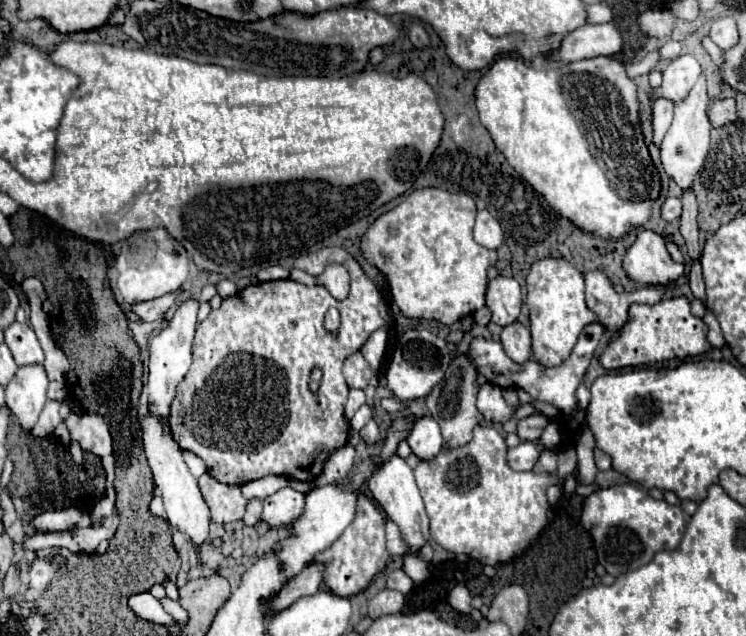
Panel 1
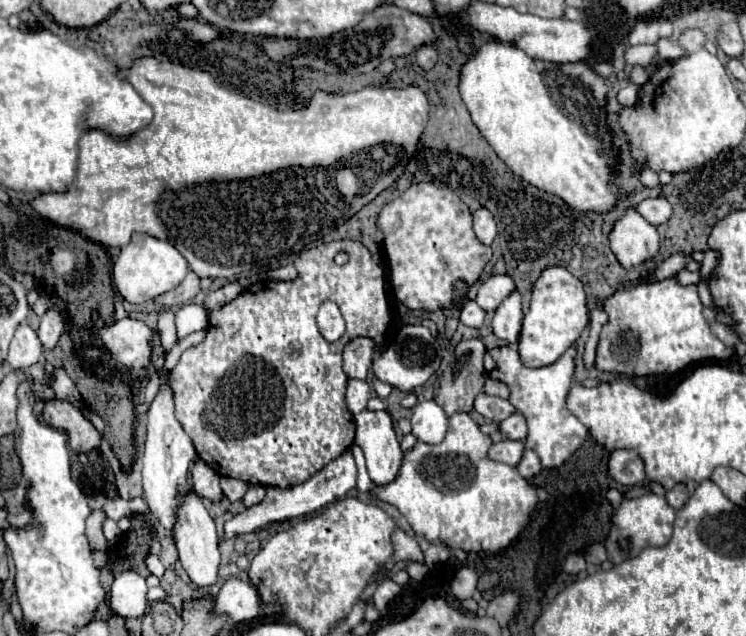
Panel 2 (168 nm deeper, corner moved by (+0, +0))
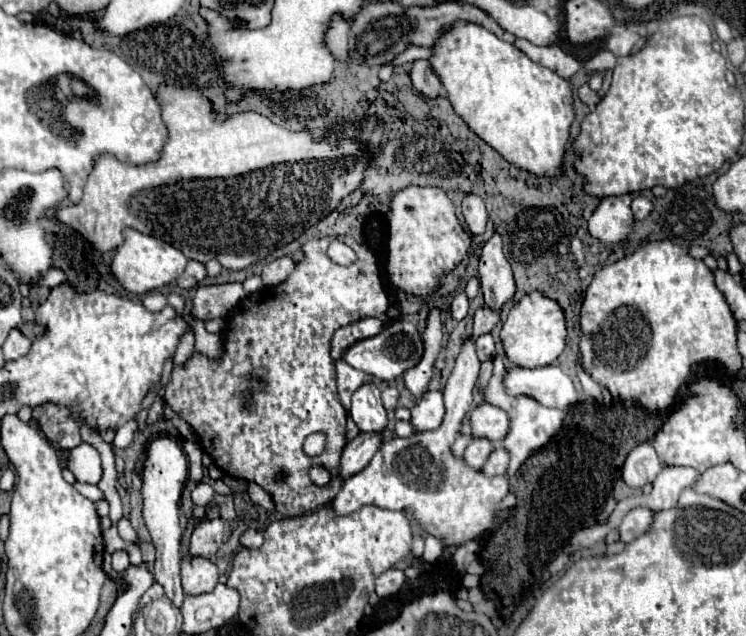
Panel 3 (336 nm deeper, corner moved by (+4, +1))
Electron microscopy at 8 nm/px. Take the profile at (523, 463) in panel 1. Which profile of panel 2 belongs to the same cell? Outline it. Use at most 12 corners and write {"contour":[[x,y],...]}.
{"contour":[[503,440],[491,446],[489,458],[517,466],[525,454],[523,442]]}

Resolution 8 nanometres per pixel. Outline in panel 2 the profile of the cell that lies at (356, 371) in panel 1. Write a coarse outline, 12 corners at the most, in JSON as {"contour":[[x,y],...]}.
{"contour":[[355,338],[343,350],[349,378],[367,380],[375,342]]}

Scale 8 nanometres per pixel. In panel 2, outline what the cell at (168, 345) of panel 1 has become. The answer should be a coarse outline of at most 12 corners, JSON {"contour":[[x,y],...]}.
{"contour":[[171,372],[147,410],[143,490],[173,528],[193,442],[175,418]]}

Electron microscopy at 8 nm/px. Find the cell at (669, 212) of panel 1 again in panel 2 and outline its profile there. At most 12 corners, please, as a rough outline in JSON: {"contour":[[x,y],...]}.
{"contour":[[663,196],[643,200],[637,206],[653,226],[665,224],[673,208]]}

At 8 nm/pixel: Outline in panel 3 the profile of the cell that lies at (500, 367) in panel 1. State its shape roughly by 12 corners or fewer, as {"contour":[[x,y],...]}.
{"contour":[[505,357],[483,389],[509,415],[507,477],[563,427],[565,411],[503,389]]}

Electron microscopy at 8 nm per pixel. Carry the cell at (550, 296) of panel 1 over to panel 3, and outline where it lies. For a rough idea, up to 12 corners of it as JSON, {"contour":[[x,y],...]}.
{"contour":[[539,291],[511,307],[499,337],[525,369],[565,349],[565,315]]}

